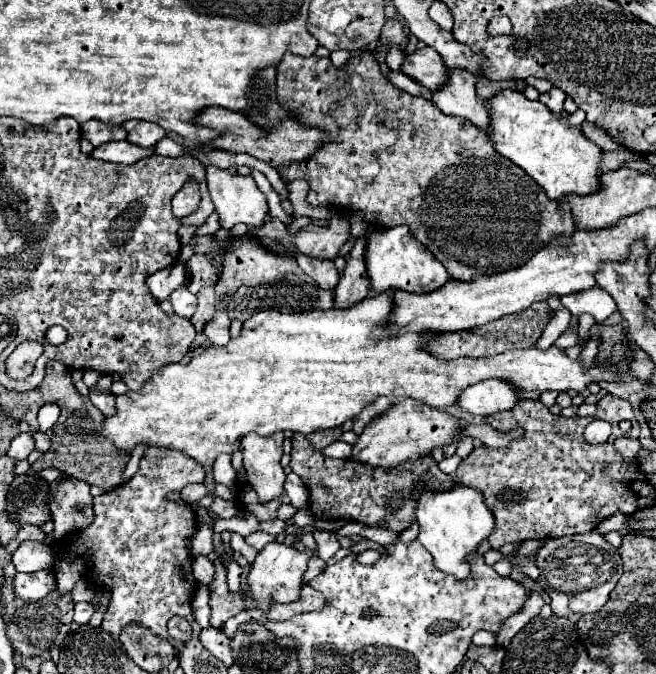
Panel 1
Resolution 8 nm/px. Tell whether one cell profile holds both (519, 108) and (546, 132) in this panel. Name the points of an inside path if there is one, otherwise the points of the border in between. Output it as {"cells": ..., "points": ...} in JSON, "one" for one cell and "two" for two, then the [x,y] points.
{"cells":"one","points":[[548,130]]}

